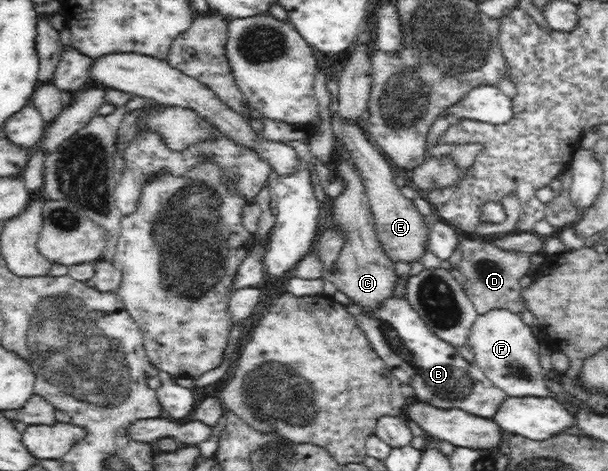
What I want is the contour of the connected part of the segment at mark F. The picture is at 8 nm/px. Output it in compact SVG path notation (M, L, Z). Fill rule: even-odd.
M495 308L478 315L469 329L467 344L474 352L473 363L508 397L554 396L543 381L546 373L539 363L539 341L518 313Z

